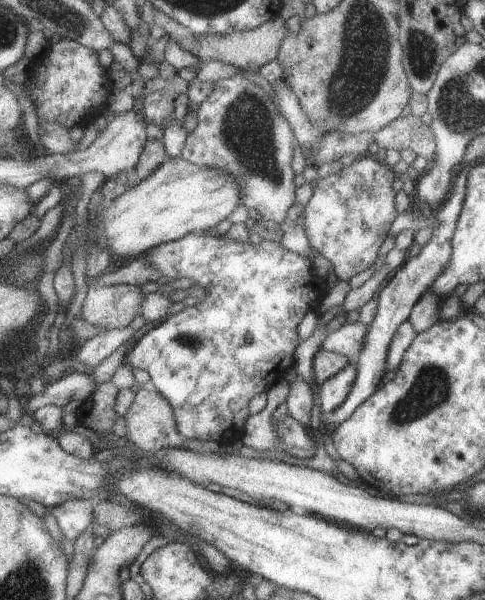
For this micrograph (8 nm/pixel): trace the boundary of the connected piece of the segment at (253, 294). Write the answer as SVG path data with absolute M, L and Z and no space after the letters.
M202 233L187 234L184 238L161 244L147 252L150 262L157 266L165 280L178 279L180 277L191 278L194 283L208 289L208 295L201 297L200 303L194 307L186 307L183 311L169 316L166 320L152 330L149 330L135 345L131 352L125 356L125 362L131 364L137 369L143 369L148 372L157 390L159 390L172 403L176 411L177 425L180 432L187 439L199 439L201 441L221 441L221 443L235 443L241 441L245 435L246 423L251 415L249 411L249 401L255 395L261 395L263 391L267 393L268 389L279 383L287 377L289 369L296 365L296 351L301 345L299 337L299 323L305 317L307 309L316 309L319 301L328 293L329 284L319 277L317 268L313 262L305 256L299 255L287 249L281 242L262 240L259 245L251 245L249 241L242 243L233 241L225 235L209 236Z

